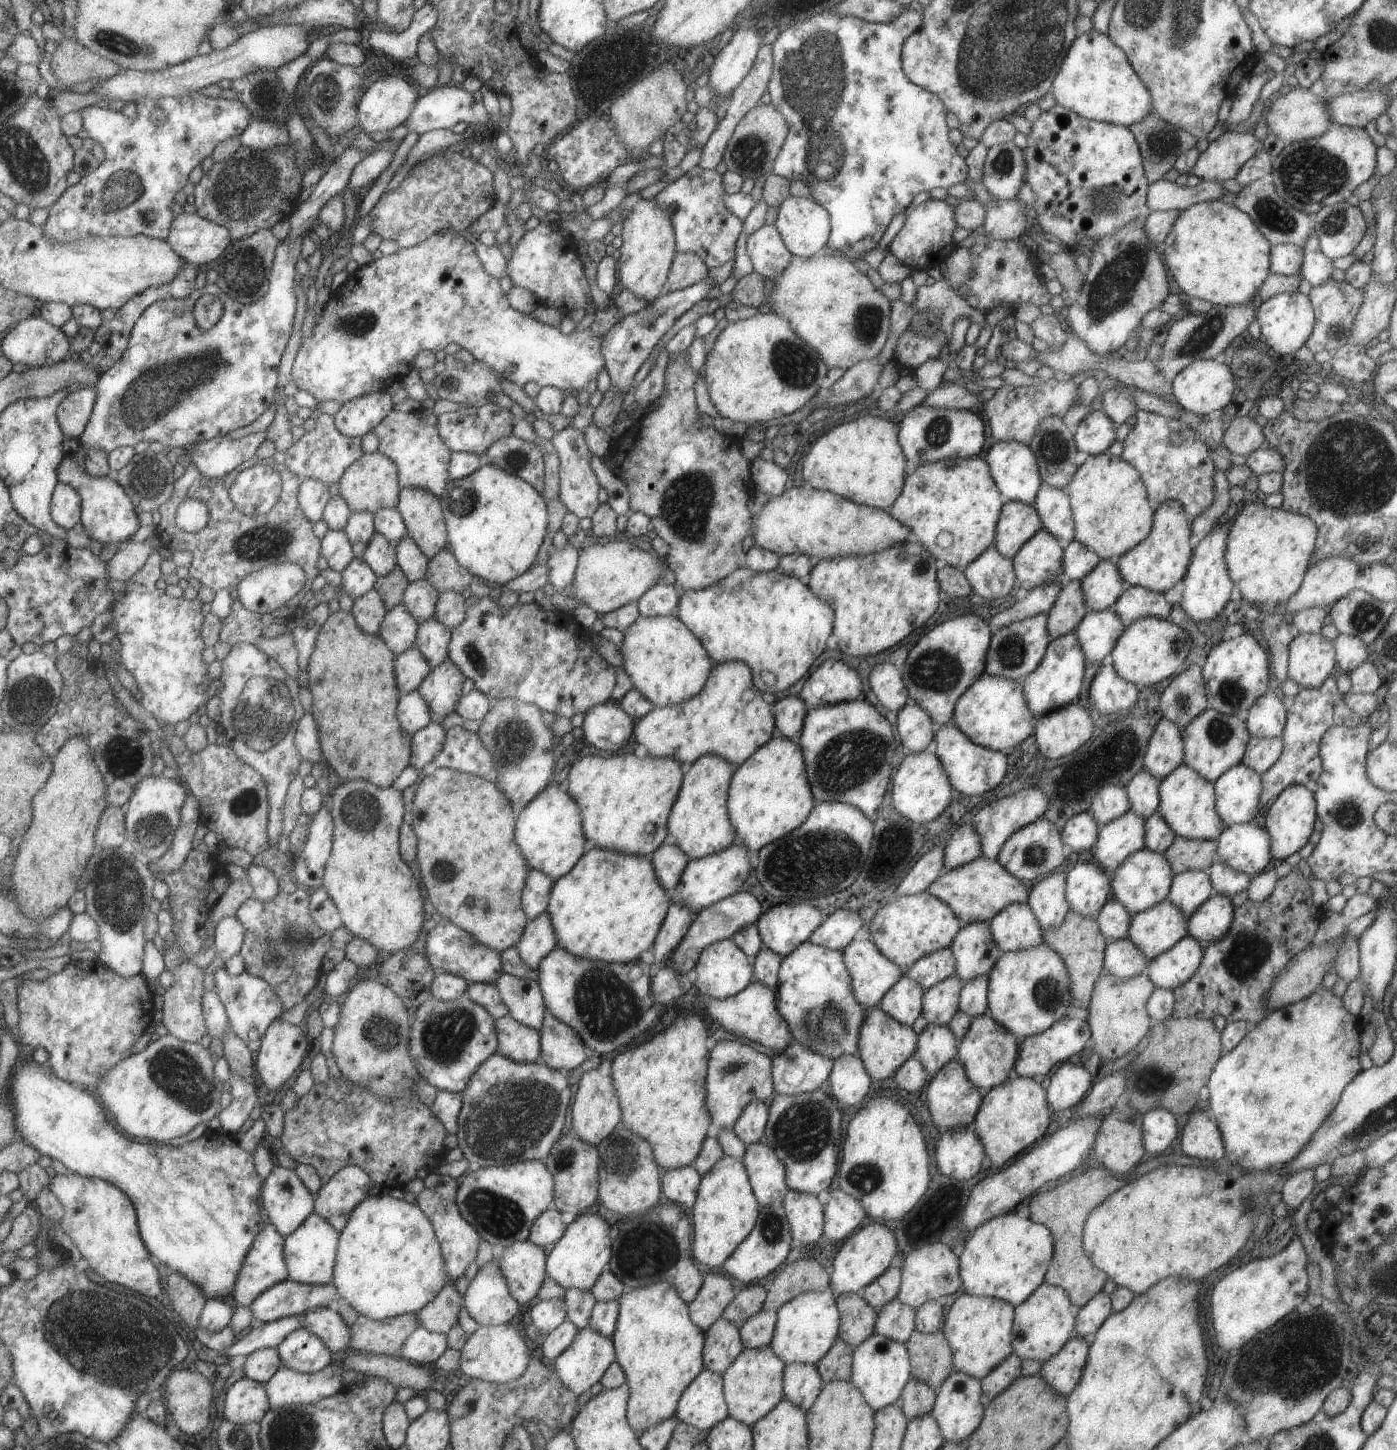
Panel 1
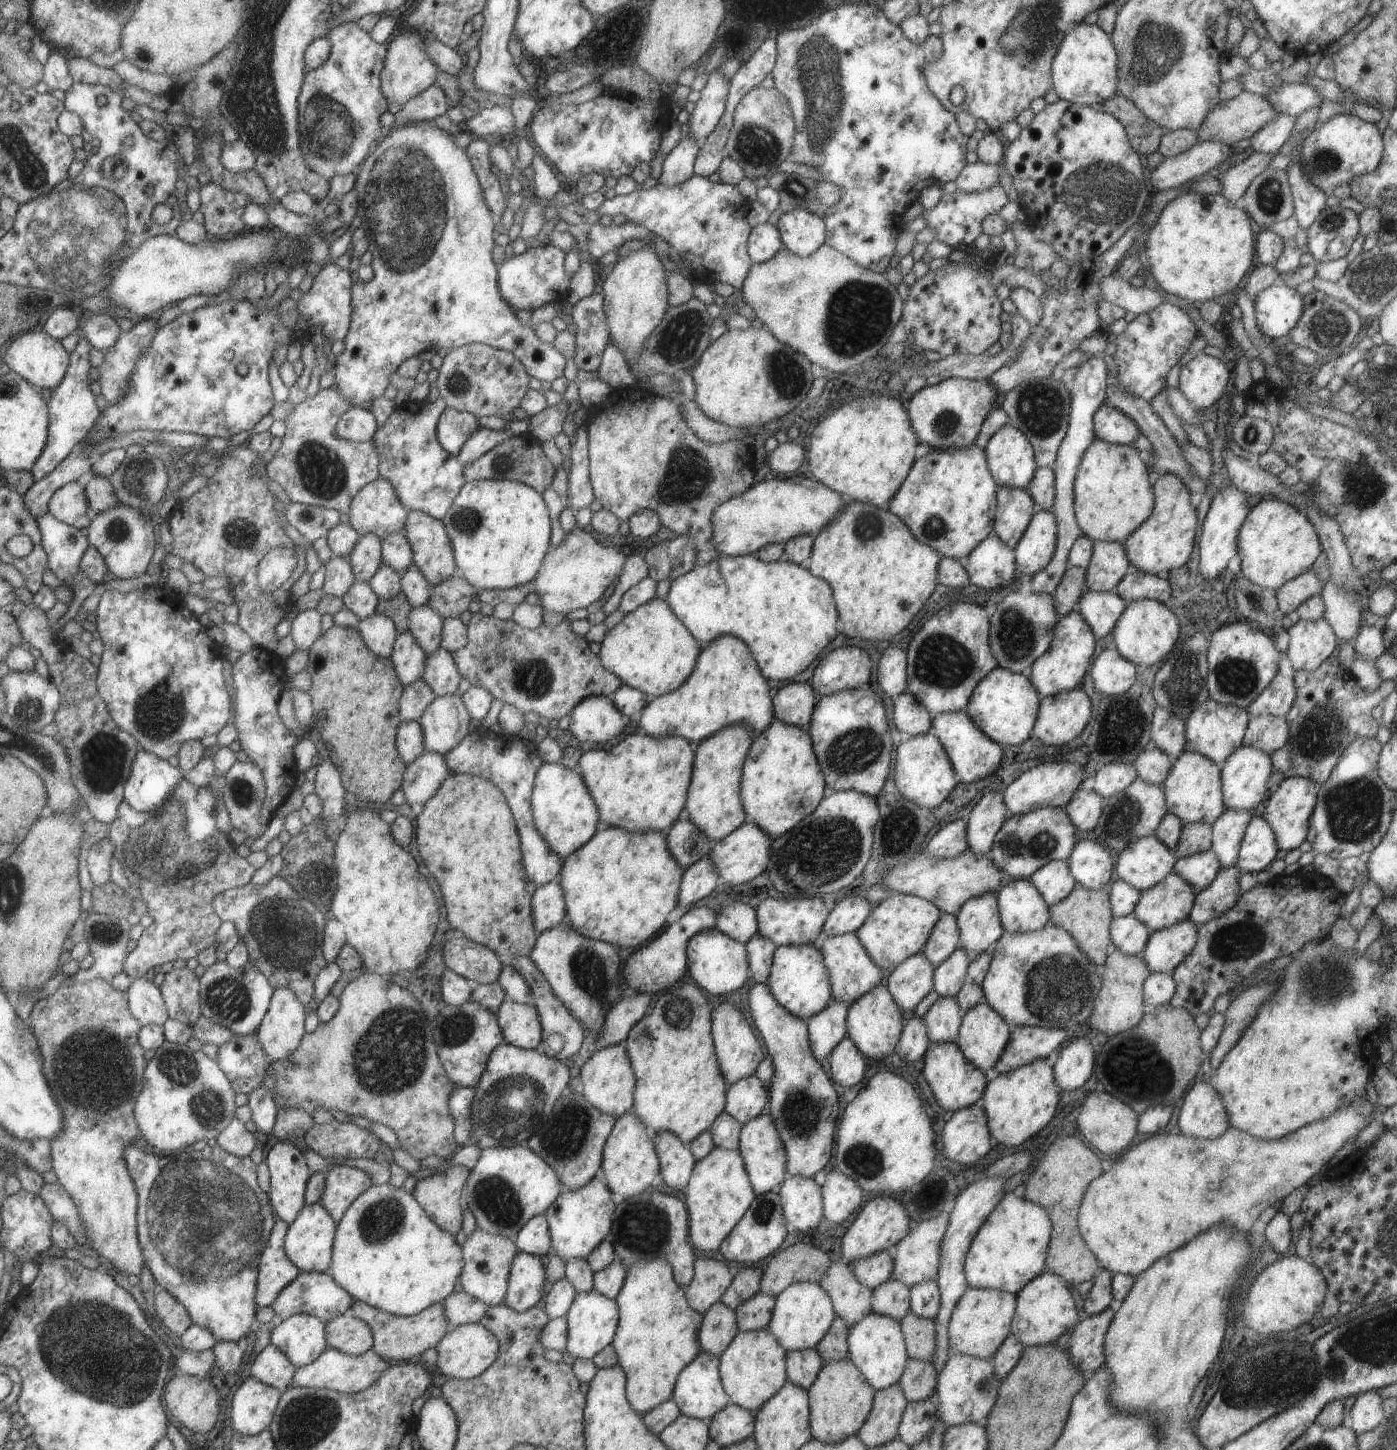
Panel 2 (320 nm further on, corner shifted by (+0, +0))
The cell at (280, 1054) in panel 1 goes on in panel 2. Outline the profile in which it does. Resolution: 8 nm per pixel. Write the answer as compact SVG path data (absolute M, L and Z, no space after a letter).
M287 987L273 989L270 1001L255 1033L267 1064L285 1060L297 1048L305 1030L304 1004Z

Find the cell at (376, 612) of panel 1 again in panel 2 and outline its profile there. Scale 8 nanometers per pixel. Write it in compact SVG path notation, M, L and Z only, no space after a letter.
M373 613L364 619L359 619L356 629L374 655L390 658L390 652L398 634L394 622L390 618Z

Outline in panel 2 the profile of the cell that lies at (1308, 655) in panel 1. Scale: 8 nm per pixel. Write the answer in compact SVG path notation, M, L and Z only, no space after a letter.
M1323 618L1314 621L1299 619L1286 632L1288 647L1284 653L1295 671L1315 670L1333 652L1336 642L1339 642Z

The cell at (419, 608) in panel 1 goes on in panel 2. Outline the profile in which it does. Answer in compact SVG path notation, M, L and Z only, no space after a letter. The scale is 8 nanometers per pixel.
M425 604L412 608L408 614L408 621L408 631L427 658L440 647L442 618Z

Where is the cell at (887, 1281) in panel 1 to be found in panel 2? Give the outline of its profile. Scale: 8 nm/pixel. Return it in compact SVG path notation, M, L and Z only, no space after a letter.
M882 1250L855 1259L850 1266L855 1278L863 1286L873 1290L891 1276L892 1259L886 1250Z

